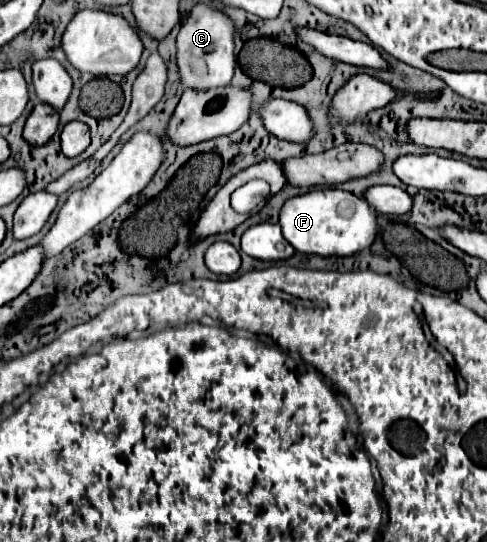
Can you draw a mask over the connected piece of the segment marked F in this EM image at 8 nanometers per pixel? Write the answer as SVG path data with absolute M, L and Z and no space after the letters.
M316 190L286 202L280 214L284 238L302 254L352 256L370 248L378 234L376 214L368 202L342 190Z

